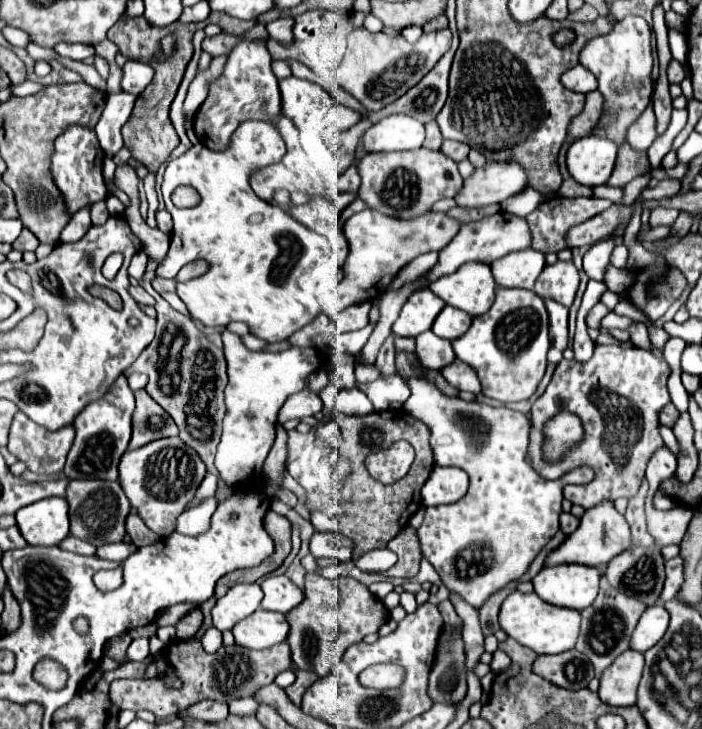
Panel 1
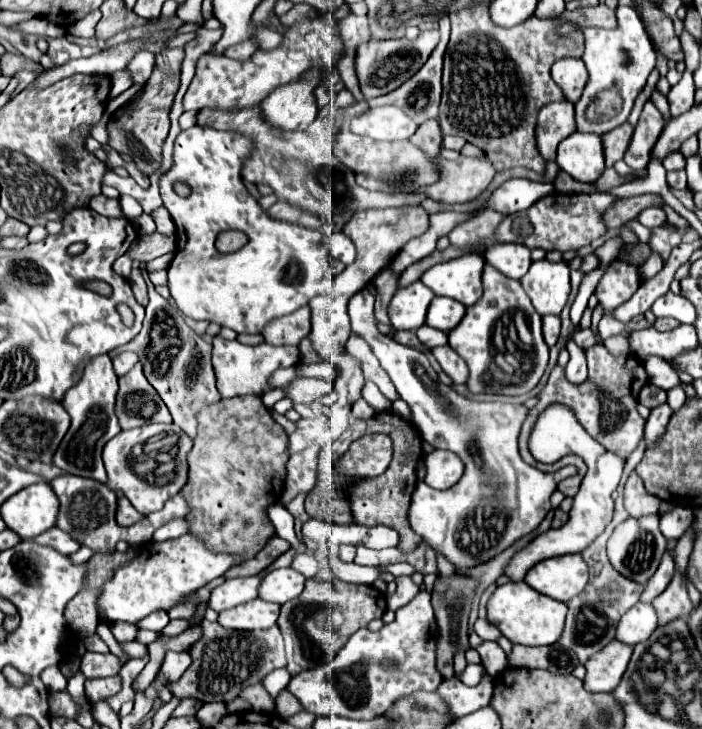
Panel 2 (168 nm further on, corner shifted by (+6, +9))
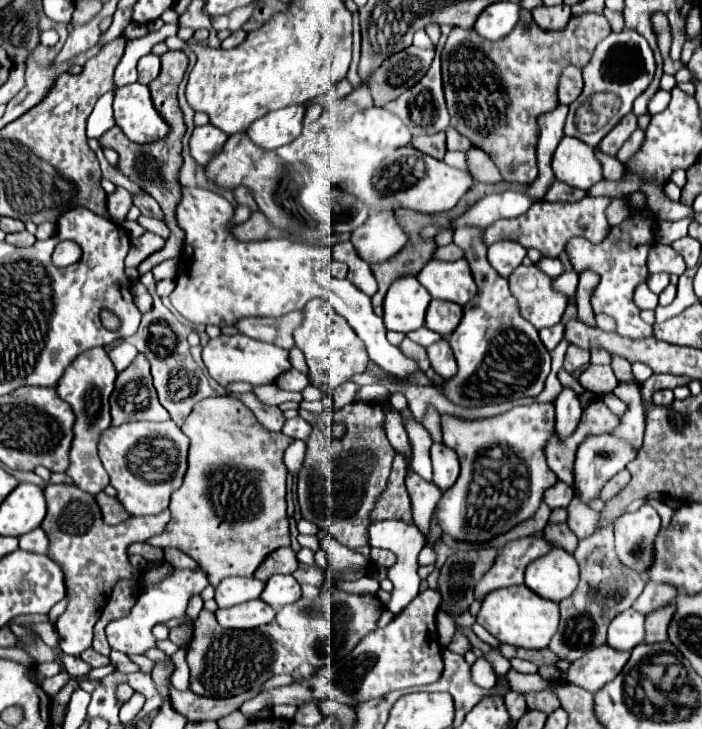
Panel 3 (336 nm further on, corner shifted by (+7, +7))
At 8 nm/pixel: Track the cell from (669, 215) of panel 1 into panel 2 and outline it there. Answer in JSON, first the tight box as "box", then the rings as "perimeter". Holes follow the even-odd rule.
{"box":[638,207,666,227],"perimeter":[[[650,207],[650,209],[644,209],[640,215],[638,215],[638,221],[644,225],[644,227],[660,227],[664,221],[666,221],[666,213],[660,209],[660,207]]]}

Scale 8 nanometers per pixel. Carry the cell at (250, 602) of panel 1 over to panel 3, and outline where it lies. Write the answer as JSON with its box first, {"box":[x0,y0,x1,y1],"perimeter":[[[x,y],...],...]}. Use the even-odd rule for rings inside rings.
{"box":[215,577,263,607],"perimeter":[[[229,577],[219,583],[215,589],[215,601],[223,607],[233,607],[251,599],[257,599],[263,593],[263,583],[255,577]]]}

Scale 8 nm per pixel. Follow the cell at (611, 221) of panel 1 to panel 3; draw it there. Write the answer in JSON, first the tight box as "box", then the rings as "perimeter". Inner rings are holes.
{"box":[607,199,631,227],"perimeter":[[[613,199],[613,203],[609,205],[609,211],[607,211],[607,219],[609,219],[609,225],[615,227],[615,225],[621,225],[627,217],[631,215],[631,209],[629,205],[623,201],[623,199]]]}

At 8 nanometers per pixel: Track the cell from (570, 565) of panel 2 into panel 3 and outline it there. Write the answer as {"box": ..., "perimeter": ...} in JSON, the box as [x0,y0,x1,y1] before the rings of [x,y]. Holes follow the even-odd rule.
{"box":[525,549,579,603],"perimeter":[[[551,549],[541,561],[535,561],[525,571],[525,585],[555,603],[567,599],[579,585],[579,565],[565,549]]]}

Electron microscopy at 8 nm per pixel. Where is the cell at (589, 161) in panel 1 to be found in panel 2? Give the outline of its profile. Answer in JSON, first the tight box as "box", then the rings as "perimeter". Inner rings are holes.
{"box":[556,133,604,181],"perimeter":[[[572,133],[558,145],[556,163],[576,181],[596,181],[604,173],[602,139],[594,133]]]}

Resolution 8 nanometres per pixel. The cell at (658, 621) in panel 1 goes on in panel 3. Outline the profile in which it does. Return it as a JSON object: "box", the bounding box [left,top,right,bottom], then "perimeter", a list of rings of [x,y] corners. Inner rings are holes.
{"box":[607,609,645,651],"perimeter":[[[635,609],[623,611],[609,625],[607,645],[615,649],[631,651],[635,645],[643,643],[643,639],[645,639],[645,615]]]}

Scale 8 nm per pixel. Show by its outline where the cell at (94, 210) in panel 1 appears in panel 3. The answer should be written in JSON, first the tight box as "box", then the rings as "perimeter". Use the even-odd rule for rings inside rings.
{"box":[107,187,131,225],"perimeter":[[[117,187],[115,193],[107,195],[107,213],[115,223],[119,223],[119,225],[125,223],[125,215],[127,215],[129,207],[131,207],[131,193],[127,189]]]}

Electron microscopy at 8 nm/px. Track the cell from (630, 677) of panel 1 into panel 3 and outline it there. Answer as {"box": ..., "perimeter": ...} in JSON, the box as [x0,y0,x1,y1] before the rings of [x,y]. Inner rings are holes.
{"box":[539,645,629,693],"perimeter":[[[609,645],[595,647],[587,651],[581,659],[573,661],[569,671],[559,671],[553,667],[541,667],[539,673],[545,679],[567,679],[569,683],[583,687],[591,693],[597,693],[605,683],[613,681],[621,667],[627,663],[629,653],[627,651],[617,651]]]}

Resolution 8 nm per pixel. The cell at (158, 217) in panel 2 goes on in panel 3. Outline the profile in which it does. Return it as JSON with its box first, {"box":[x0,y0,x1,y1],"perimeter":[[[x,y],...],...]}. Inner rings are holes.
{"box":[125,233,165,267],"perimeter":[[[143,233],[141,237],[133,239],[133,247],[129,249],[129,255],[125,259],[127,267],[137,267],[147,255],[159,251],[165,245],[165,239],[155,233]]]}

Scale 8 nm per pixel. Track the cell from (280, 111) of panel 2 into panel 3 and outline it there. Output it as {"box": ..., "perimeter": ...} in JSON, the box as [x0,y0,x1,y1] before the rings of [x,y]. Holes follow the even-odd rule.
{"box":[247,105,305,149],"perimeter":[[[289,105],[285,109],[269,111],[261,119],[253,121],[247,133],[259,147],[277,149],[301,135],[303,117],[305,117],[305,105]]]}

